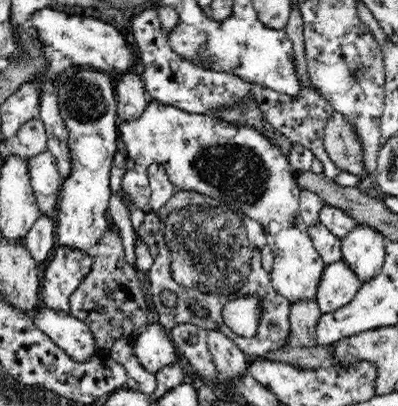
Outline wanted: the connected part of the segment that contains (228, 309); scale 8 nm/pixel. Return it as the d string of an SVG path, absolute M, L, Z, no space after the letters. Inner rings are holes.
M242 296L224 306L224 322L239 336L254 336L262 317L262 299L256 296Z

